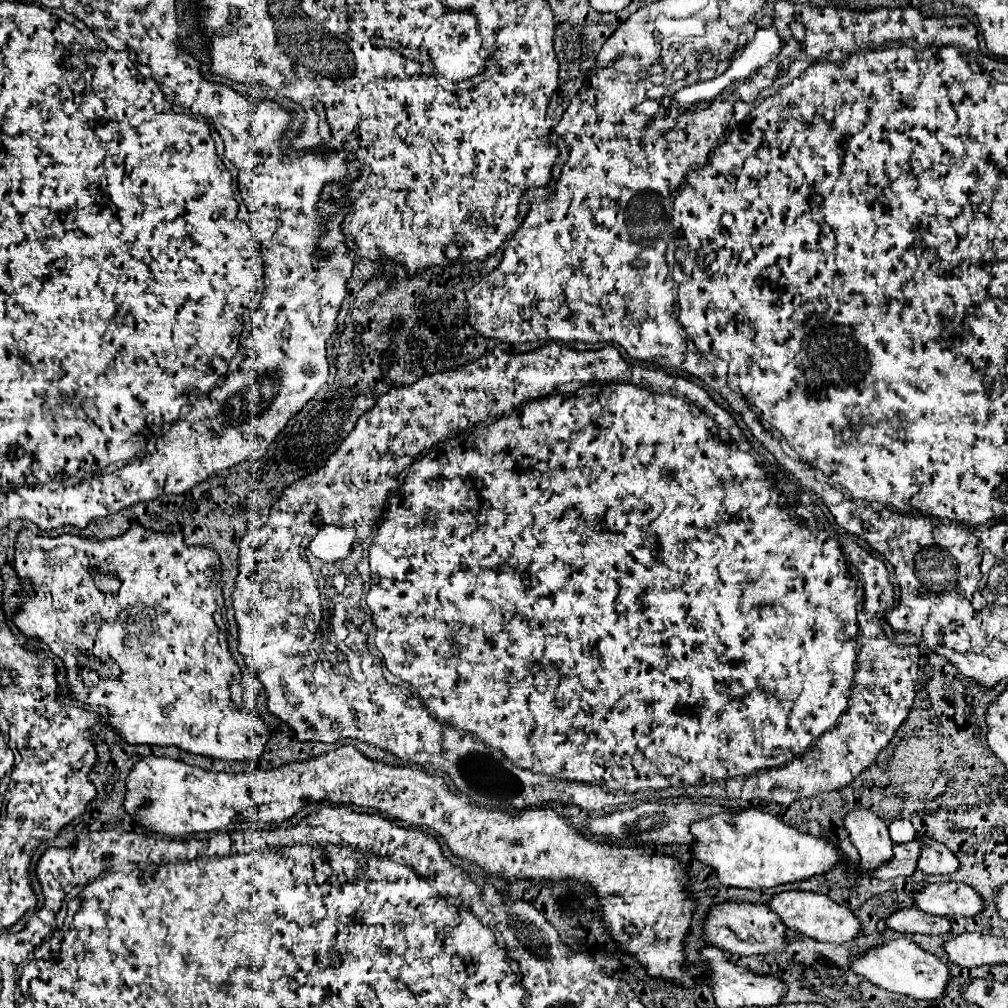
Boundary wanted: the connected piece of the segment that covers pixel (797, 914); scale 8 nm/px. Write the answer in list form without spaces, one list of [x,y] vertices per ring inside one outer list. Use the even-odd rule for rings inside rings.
[[[785,890],[779,894],[773,894],[771,900],[767,902],[769,910],[773,910],[781,922],[789,928],[789,930],[799,930],[801,934],[821,940],[821,942],[835,942],[835,944],[843,944],[847,940],[851,940],[859,930],[859,920],[855,918],[855,914],[841,906],[835,904],[831,898],[827,898],[825,894],[817,894],[817,892],[803,892],[803,890]]]

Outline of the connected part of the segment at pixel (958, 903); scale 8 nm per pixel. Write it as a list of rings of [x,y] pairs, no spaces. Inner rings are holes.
[[[963,882],[925,884],[921,890],[913,892],[913,900],[919,910],[949,920],[975,916],[983,910],[983,900],[979,894]]]

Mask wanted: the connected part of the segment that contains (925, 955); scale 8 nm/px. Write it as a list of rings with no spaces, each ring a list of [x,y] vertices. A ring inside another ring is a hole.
[[[909,938],[881,942],[877,946],[871,946],[863,954],[853,954],[851,970],[855,974],[867,978],[875,986],[885,988],[887,992],[905,994],[905,996],[911,996],[915,1000],[939,1000],[939,998],[943,998],[945,984],[949,980],[949,968],[933,954],[921,950]]]

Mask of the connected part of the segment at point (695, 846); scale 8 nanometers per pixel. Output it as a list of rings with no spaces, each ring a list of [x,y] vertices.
[[[759,808],[701,818],[691,824],[691,834],[695,836],[695,842],[691,844],[693,858],[709,866],[725,886],[749,890],[775,888],[779,884],[807,880],[813,874],[823,874],[841,862],[837,846],[823,842],[819,836],[801,834]]]

